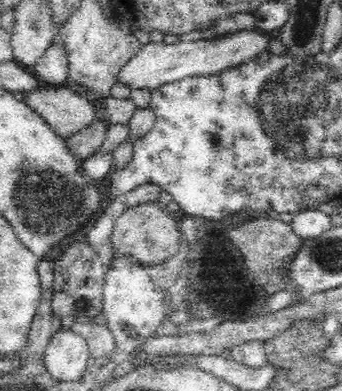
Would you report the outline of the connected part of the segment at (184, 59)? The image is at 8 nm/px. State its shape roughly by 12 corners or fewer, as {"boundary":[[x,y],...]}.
{"boundary":[[239,31],[142,45],[114,73],[129,90],[221,72],[268,49]]}

